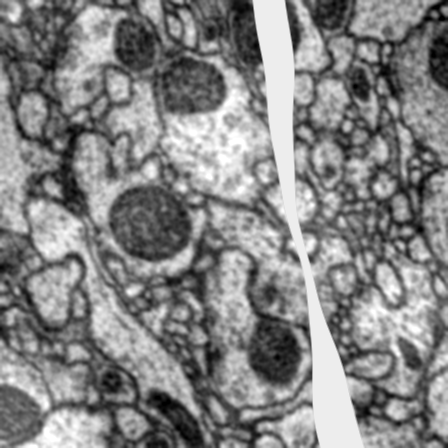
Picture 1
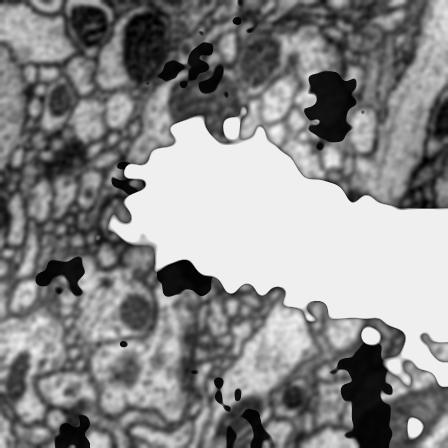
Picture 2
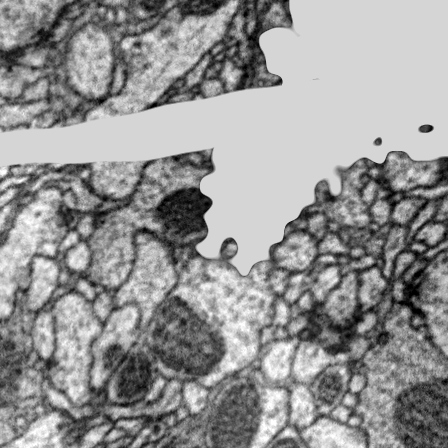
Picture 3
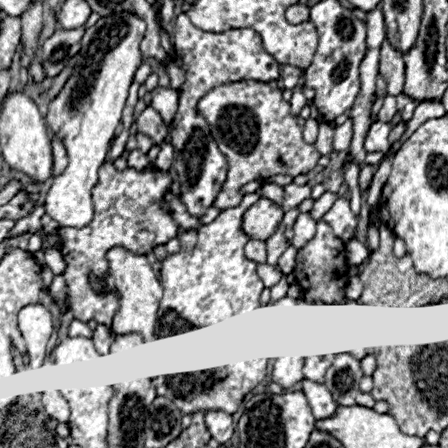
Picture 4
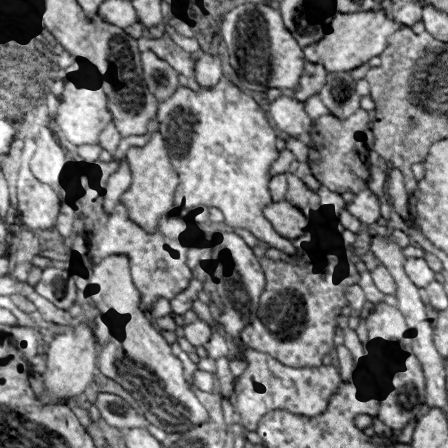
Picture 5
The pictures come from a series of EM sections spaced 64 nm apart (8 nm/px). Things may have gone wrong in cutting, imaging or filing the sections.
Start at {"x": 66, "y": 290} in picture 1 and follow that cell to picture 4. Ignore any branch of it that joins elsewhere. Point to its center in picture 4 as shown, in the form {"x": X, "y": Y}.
{"x": 25, "y": 141}

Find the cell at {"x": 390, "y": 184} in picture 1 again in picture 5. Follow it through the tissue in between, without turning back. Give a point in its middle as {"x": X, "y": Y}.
{"x": 367, "y": 206}

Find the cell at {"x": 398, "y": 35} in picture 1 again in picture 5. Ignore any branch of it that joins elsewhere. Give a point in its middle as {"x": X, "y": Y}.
{"x": 353, "y": 39}

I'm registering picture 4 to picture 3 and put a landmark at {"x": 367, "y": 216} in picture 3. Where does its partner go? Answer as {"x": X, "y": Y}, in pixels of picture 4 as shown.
{"x": 317, "y": 155}

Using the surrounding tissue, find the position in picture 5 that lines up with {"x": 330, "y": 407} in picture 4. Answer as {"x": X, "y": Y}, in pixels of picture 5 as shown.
{"x": 325, "y": 70}

